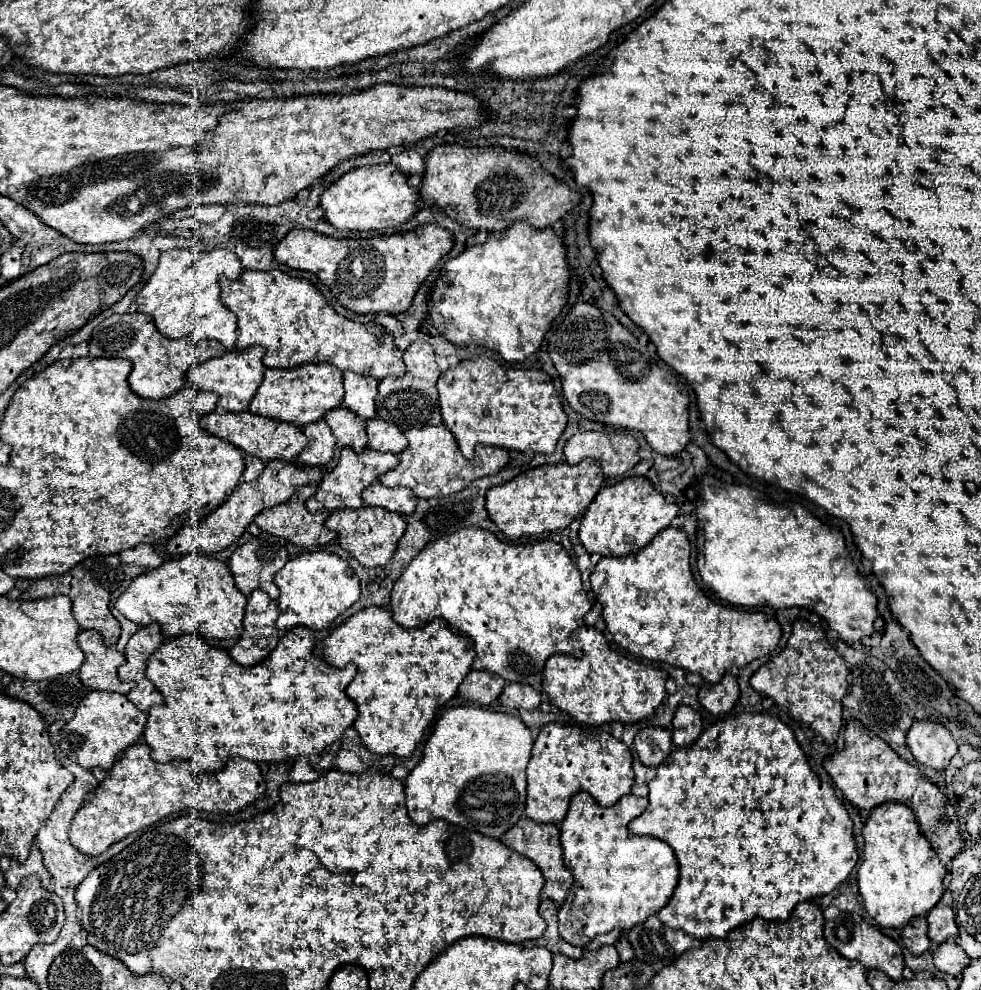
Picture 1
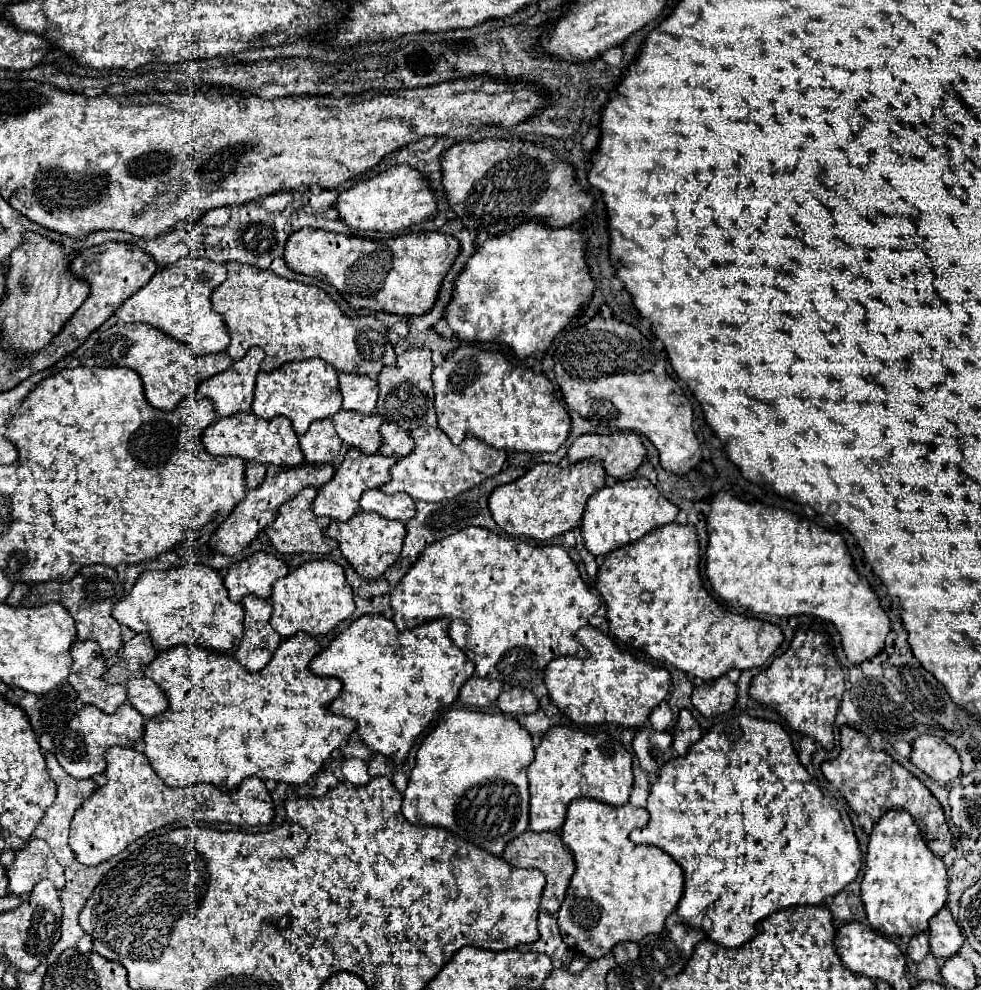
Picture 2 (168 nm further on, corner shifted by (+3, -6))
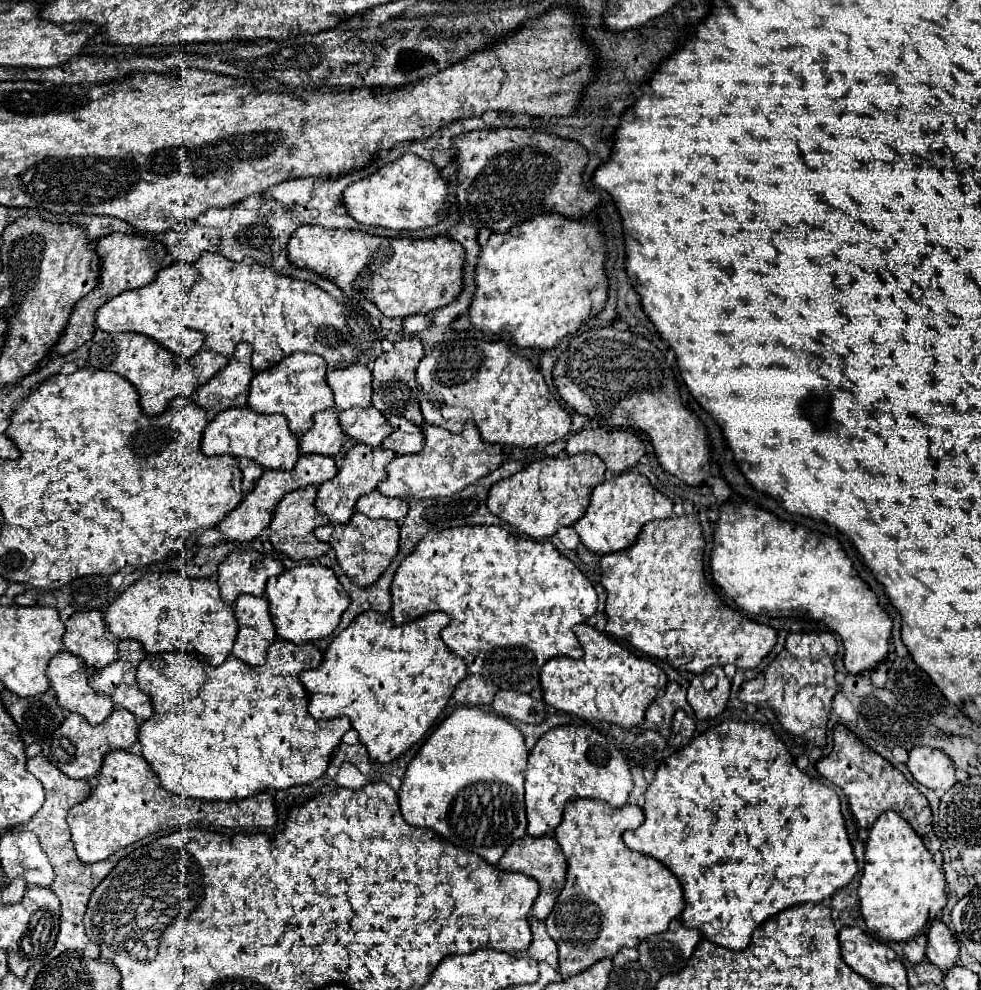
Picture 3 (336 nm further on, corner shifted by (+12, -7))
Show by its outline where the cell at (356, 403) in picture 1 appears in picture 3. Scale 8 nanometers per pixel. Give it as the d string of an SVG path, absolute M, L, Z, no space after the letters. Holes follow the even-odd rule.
M356 363L346 369L328 371L326 381L334 391L334 401L338 409L372 405L372 373L368 367Z

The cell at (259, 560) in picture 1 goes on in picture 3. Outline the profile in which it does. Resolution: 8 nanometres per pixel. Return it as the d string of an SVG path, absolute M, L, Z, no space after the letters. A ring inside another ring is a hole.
M236 551L228 555L218 567L218 587L224 603L232 605L242 593L264 595L268 577L280 575L284 565L278 559L266 557L258 551Z

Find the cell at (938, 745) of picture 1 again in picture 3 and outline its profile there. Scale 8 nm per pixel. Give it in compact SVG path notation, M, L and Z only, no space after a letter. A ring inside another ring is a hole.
M914 747L910 751L910 759L908 759L908 771L912 773L912 777L928 787L928 789L950 789L956 783L954 777L954 763L952 759L940 751L940 749L932 749L932 747Z

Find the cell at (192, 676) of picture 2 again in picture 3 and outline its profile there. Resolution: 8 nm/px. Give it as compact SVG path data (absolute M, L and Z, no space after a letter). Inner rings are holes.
M276 639L268 649L268 659L262 667L248 667L236 657L228 657L220 667L212 667L178 651L148 655L140 661L136 671L138 687L150 695L154 715L140 725L138 741L142 745L142 757L150 763L162 787L186 797L236 801L264 789L290 789L322 777L332 749L350 729L350 719L316 721L310 717L308 693L298 675L304 669L316 667L320 659L322 653L312 641L298 645Z

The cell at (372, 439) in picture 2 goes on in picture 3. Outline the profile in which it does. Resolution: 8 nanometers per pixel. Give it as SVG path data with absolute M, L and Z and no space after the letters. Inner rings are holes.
M352 407L338 411L338 421L348 437L368 447L378 447L392 433L392 427L386 423L384 415L380 415L374 407Z

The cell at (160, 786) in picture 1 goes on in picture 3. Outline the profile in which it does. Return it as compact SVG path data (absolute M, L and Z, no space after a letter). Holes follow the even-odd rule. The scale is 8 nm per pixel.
M116 749L104 755L102 769L98 773L98 787L92 789L86 801L74 805L66 817L72 833L74 851L82 863L96 863L114 855L120 847L132 845L146 835L166 831L170 827L272 827L276 823L276 811L272 795L262 791L250 799L240 801L204 801L182 797L166 791L150 765L140 757L124 749Z

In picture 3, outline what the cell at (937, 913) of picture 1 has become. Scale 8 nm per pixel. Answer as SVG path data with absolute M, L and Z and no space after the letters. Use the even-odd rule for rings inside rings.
M934 919L930 923L926 937L928 937L926 957L930 963L934 963L942 971L946 971L958 963L956 961L958 959L958 939L940 919Z

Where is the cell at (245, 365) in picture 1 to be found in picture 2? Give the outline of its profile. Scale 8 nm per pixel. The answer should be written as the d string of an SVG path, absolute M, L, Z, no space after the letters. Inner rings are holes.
M251 348L245 358L233 362L233 366L213 378L205 380L198 391L205 398L213 400L215 410L221 416L233 416L237 412L249 412L255 390L255 376L259 364L265 358L261 348Z

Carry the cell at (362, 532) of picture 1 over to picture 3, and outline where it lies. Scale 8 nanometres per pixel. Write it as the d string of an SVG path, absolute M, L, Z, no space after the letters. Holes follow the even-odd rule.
M354 513L350 521L342 525L328 523L324 527L318 527L316 537L332 545L342 571L350 577L352 583L358 583L360 587L372 585L398 553L398 525L388 519L368 519L362 513Z

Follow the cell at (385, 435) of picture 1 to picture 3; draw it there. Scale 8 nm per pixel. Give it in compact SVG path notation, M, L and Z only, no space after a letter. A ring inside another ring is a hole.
M388 417L388 425L392 425L392 433L382 441L384 449L392 449L394 453L418 453L424 447L424 437L420 427L410 423L406 417Z

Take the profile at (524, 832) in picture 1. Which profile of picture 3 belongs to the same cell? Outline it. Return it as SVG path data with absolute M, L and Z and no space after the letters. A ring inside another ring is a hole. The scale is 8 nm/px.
M526 835L522 839L516 839L516 843L512 843L512 847L508 847L508 851L502 855L498 867L504 871L516 871L516 873L530 875L538 881L540 895L532 907L532 917L538 921L544 921L548 917L548 913L552 911L554 901L560 895L564 881L566 881L566 859L564 859L564 853L556 841L556 837L554 835L542 835L542 837Z

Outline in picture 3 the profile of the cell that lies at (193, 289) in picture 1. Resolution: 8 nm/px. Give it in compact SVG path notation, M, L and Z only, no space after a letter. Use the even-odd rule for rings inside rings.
M178 261L172 263L156 273L156 279L140 289L124 291L110 301L106 301L96 315L96 327L108 333L118 333L118 331L134 331L134 333L144 333L150 335L154 341L158 341L162 347L182 355L182 357L192 357L204 347L204 335L202 331L190 329L180 325L180 301L186 301L188 291L194 287L194 283L200 281L200 273L192 263Z

